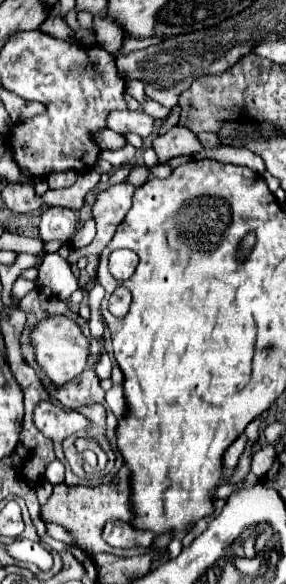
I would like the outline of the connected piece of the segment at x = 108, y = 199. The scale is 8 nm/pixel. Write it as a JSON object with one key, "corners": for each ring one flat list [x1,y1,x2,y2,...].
{"corners":[[121,182,109,186,105,192,101,192,93,204,93,218,96,222,96,236,89,246,72,249,67,262,70,266,77,264,79,258,88,255,100,255,105,246,109,244,117,226,121,224,123,216,131,208,131,196,133,196,135,186]]}

